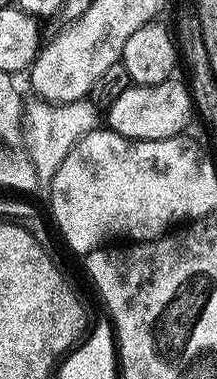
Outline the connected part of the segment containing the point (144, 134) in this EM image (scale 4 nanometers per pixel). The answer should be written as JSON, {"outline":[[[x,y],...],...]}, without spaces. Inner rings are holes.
{"outline":[[[169,79],[157,85],[129,85],[106,109],[106,125],[113,133],[130,141],[157,141],[179,137],[194,120],[189,86],[183,80]]]}

